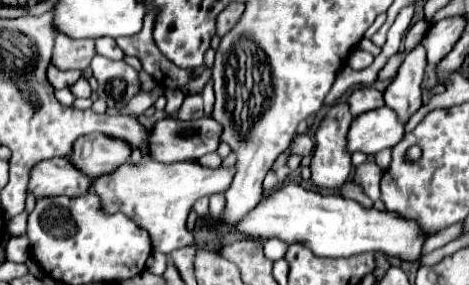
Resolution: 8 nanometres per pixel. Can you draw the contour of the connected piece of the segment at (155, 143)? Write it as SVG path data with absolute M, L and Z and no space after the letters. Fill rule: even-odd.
M165 117L153 125L149 131L149 157L159 163L177 163L177 161L193 161L205 153L213 153L219 147L221 125L211 117L201 117L197 121L181 121L177 117Z

